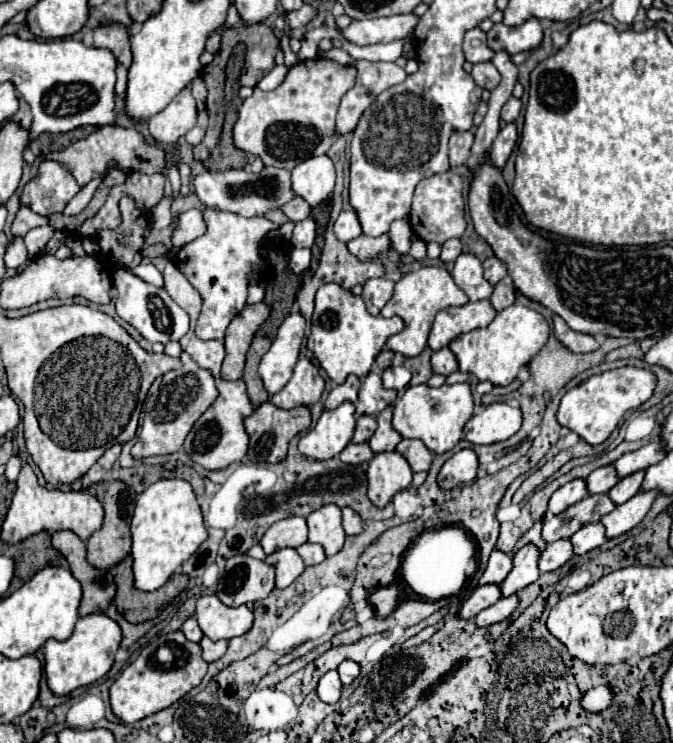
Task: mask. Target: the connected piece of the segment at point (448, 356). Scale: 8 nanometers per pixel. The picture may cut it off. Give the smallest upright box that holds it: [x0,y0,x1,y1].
[431,347,457,377]

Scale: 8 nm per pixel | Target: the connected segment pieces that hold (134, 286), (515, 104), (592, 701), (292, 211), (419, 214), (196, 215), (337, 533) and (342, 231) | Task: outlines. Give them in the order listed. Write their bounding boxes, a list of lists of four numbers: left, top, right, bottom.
[[111,269,189,343],[501,97,521,121],[581,685,615,713],[283,197,311,221],[409,169,465,243],[173,209,205,247],[307,505,345,557],[335,209,361,243]]

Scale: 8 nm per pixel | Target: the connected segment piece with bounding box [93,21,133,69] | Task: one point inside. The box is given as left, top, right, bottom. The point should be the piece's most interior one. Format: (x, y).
(114, 36)

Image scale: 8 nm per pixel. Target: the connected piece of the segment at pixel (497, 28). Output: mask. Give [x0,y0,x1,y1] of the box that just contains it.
[487,17,543,55]

